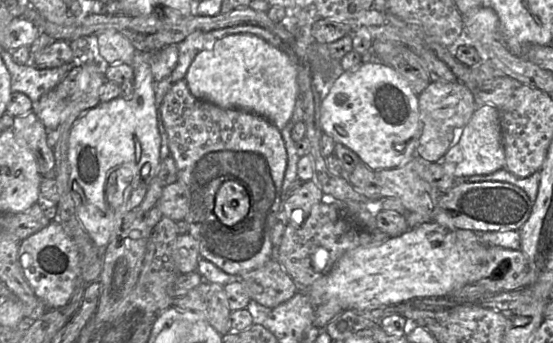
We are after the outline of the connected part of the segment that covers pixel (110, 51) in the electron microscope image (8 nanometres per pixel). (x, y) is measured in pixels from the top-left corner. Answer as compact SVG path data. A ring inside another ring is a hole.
M106 31L97 36L100 56L109 64L131 65L136 49L124 35L115 31Z

